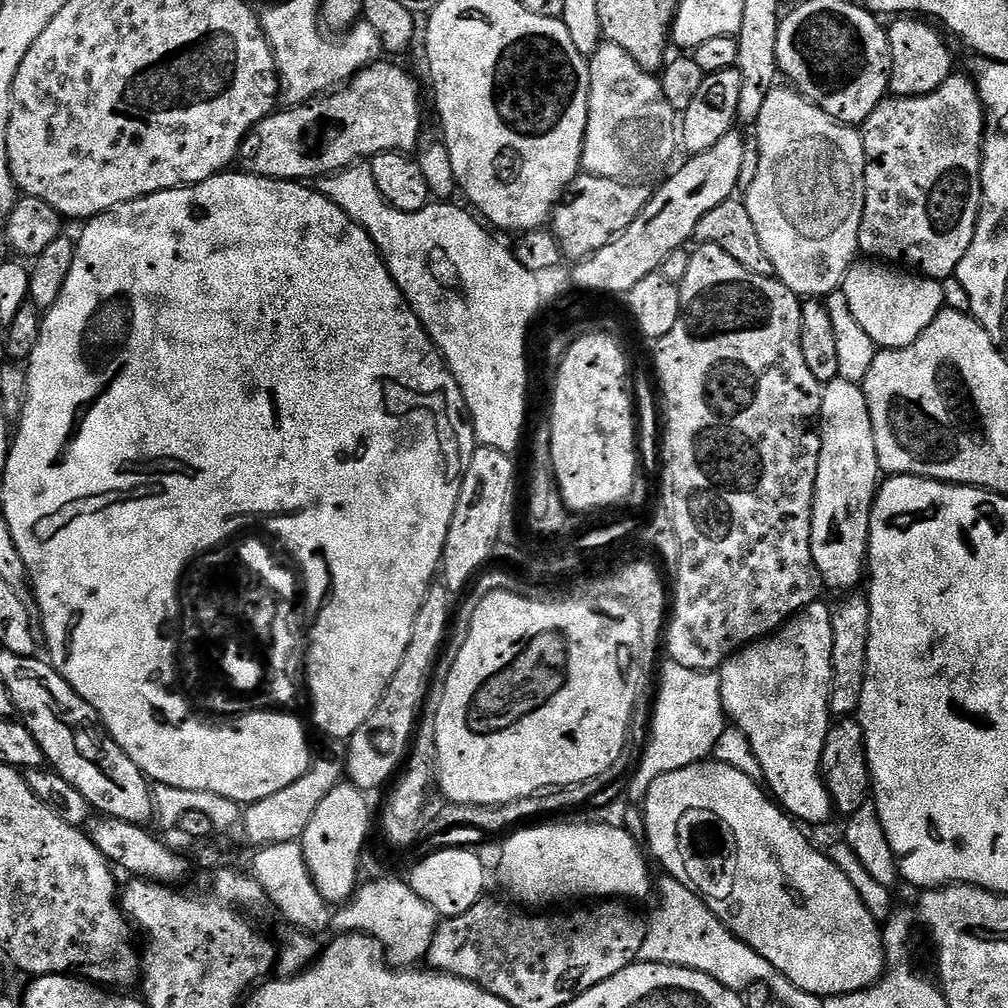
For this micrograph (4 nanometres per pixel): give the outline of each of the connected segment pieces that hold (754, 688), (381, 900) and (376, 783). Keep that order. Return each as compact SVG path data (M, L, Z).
M824 602L806 606L772 635L753 640L729 656L718 669L725 717L735 728L742 730L746 738L750 738L750 746L762 766L767 791L789 816L805 825L824 824L834 816L832 796L820 775L822 750L826 746L826 734L830 727L828 703L834 650L832 613L833 609L827 608Z
M392 879L361 883L352 899L332 912L330 928L336 934L367 932L382 945L385 957L392 967L411 968L419 965L427 957L430 942L436 933L438 917L430 902L414 894L407 879Z
M433 583L428 589L426 598L418 610L418 618L414 618L414 630L410 634L410 646L406 646L404 661L398 666L394 678L388 684L379 706L368 719L366 727L359 728L347 741L346 776L355 788L380 790L384 783L387 785L397 775L398 764L396 768L395 754L383 752L379 742L368 731L389 732L396 744L406 743L407 745L413 739L418 728L418 717L426 704L424 699L429 699L430 696L436 661L444 647L444 641L450 631L450 621L454 616L454 607L452 608L448 599L450 593L443 583Z

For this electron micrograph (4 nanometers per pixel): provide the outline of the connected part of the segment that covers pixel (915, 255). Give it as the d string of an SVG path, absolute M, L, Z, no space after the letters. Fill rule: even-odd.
M953 74L938 90L925 96L886 98L862 125L866 174L864 209L858 230L860 252L941 282L955 277L956 267L966 250L970 250L982 202L986 113L971 75L963 75Z

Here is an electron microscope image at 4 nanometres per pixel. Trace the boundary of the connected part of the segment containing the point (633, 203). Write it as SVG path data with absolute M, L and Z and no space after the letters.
M577 176L570 185L568 204L567 200L557 204L550 221L550 229L556 235L555 243L563 255L572 262L587 260L616 236L621 236L646 206L650 192L644 188L647 187L643 183L623 184L601 176Z

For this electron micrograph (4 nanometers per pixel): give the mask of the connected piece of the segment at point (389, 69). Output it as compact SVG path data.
M384 63L368 65L343 86L307 104L266 117L242 142L239 167L251 176L308 182L311 176L330 176L383 152L415 153L424 128L420 84L406 69Z

